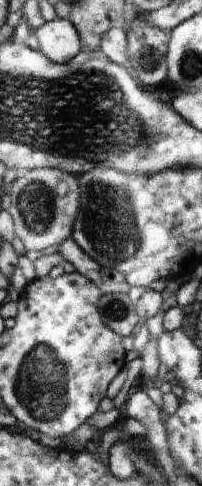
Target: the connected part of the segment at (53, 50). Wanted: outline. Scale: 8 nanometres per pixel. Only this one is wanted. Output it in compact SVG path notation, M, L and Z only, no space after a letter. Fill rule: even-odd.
M55 17L32 32L39 42L39 51L57 64L67 64L81 52L79 32L68 20Z

